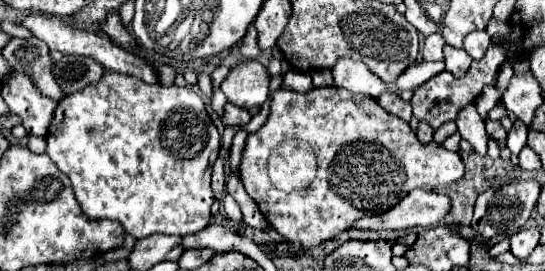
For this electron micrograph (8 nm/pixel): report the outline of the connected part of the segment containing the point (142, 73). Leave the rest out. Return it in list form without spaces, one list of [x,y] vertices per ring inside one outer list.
[[[27,16],[27,18],[23,18],[21,24],[23,24],[25,28],[29,28],[35,38],[43,40],[51,50],[57,50],[57,52],[63,52],[63,54],[91,56],[91,58],[95,58],[97,62],[101,62],[101,66],[107,68],[107,70],[135,76],[135,78],[147,82],[147,84],[157,84],[157,82],[159,82],[159,76],[157,76],[153,64],[141,60],[141,58],[135,56],[133,52],[127,52],[127,50],[119,48],[117,44],[113,44],[113,42],[109,42],[109,40],[103,40],[101,36],[97,36],[97,34],[93,34],[93,32],[83,32],[83,30],[79,30],[77,26],[71,26],[71,24],[63,22],[61,18],[53,18],[53,16]]]

